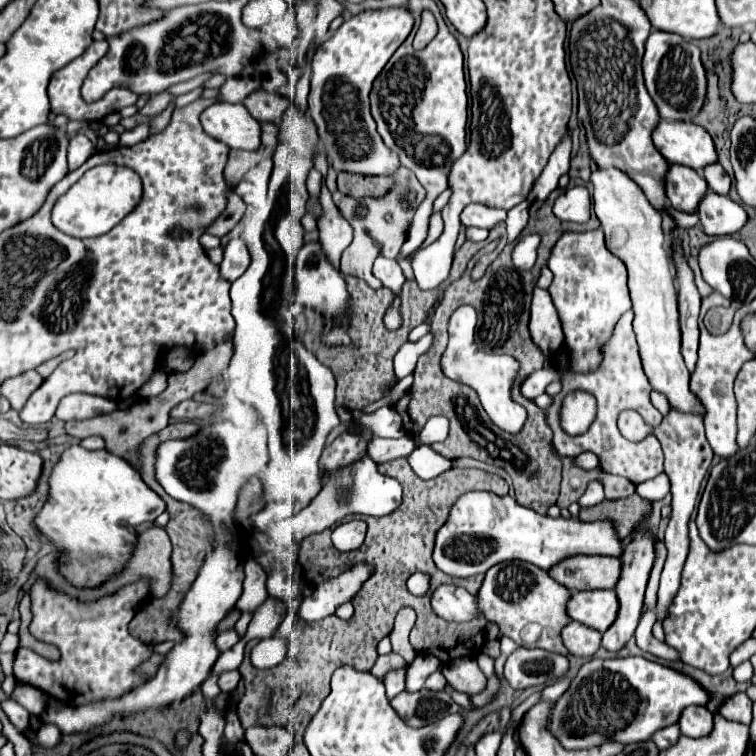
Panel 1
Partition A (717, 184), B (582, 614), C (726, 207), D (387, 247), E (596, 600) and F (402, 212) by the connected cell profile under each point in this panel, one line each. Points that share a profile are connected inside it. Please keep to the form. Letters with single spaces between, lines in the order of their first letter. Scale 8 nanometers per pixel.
A
B E
C
D F

